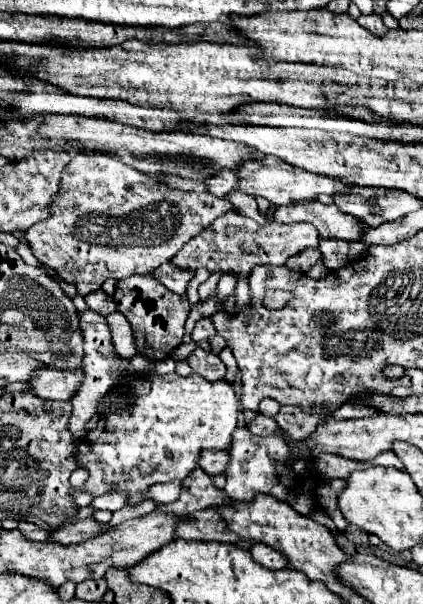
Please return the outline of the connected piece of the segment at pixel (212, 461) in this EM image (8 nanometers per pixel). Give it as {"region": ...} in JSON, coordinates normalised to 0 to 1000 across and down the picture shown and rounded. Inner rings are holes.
{"region":[[[487,745],[487,748],[478,748],[473,775],[478,775],[482,781],[492,781],[496,788],[530,785],[539,768],[544,768],[544,752],[539,752],[539,745]]]}

